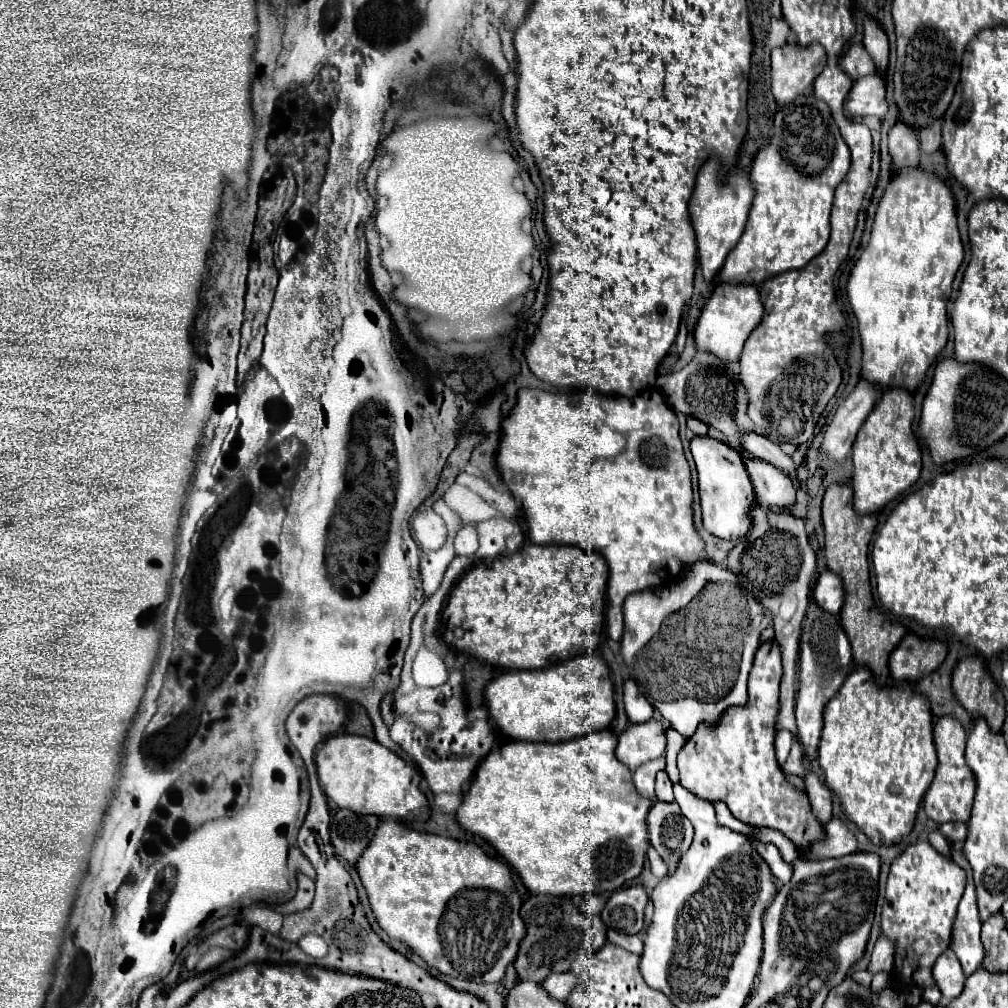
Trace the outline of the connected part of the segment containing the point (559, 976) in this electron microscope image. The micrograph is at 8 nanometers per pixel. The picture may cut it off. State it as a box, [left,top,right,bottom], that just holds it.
[543,973,575,1001]

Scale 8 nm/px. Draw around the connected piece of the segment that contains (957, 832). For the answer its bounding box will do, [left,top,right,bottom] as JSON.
[939,823,967,845]

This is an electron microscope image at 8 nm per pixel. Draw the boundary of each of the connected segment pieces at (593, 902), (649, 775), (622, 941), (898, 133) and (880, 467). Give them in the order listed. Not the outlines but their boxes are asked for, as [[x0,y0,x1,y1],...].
[[584,895,606,915],[633,757,665,803],[606,929,644,955],[889,121,919,171],[851,389,921,517]]

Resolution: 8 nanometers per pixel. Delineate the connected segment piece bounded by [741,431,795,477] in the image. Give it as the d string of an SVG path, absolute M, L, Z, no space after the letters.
M743 433L741 435L741 449L749 451L753 457L759 457L759 459L765 459L773 465L777 465L779 469L791 473L791 477L795 477L795 467L793 467L793 461L789 455L785 455L779 445L775 445L773 441L769 441L767 437L759 435L759 433Z

